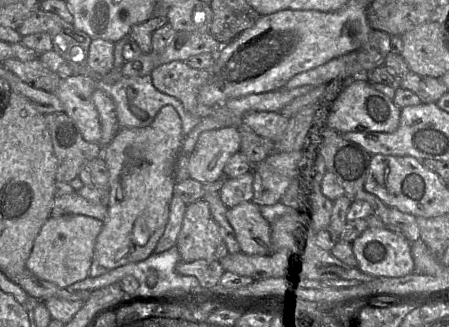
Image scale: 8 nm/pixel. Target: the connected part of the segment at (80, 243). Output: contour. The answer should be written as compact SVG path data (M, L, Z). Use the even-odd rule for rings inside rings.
M83 215L50 217L34 241L26 270L61 289L89 277L96 238L102 226L102 221Z

